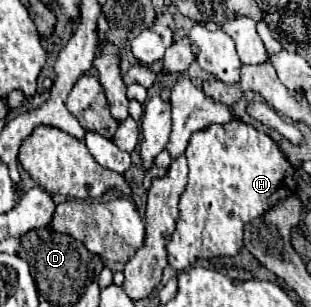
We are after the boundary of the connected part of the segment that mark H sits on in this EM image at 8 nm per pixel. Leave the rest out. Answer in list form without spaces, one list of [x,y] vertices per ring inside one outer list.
[[[237,117],[227,125],[211,125],[207,131],[197,131],[189,141],[185,157],[189,161],[189,183],[179,201],[181,217],[177,231],[167,245],[167,261],[175,271],[187,269],[199,257],[211,259],[235,255],[243,245],[243,225],[295,191],[295,169],[283,157],[273,139],[255,127],[245,125]]]

